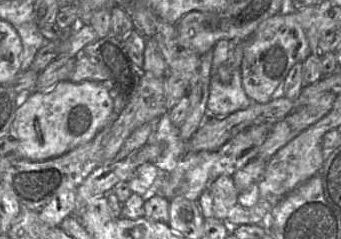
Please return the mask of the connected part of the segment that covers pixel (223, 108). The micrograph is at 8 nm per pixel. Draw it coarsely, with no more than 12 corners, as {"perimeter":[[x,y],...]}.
{"perimeter":[[240,68],[222,83],[211,77],[206,107],[227,116],[252,102],[242,87]]}

